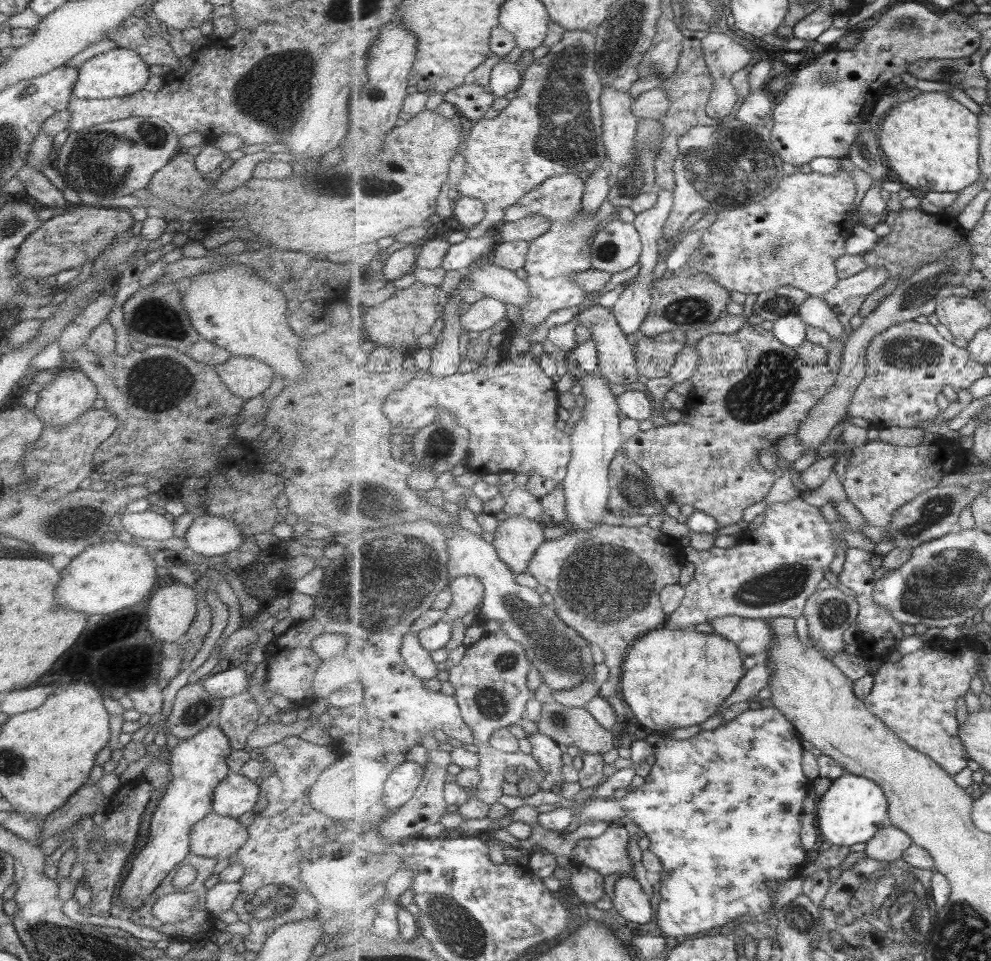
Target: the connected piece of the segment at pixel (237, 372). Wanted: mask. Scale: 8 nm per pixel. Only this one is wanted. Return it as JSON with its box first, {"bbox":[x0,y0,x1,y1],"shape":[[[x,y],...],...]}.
{"bbox":[213,356,275,401],"shape":[[[232,356],[227,362],[213,367],[222,382],[228,386],[228,390],[246,401],[258,396],[258,394],[263,394],[266,388],[270,388],[275,375],[272,367],[251,357]]]}

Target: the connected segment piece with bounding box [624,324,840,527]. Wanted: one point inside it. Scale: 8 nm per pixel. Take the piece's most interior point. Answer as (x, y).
(750, 390)

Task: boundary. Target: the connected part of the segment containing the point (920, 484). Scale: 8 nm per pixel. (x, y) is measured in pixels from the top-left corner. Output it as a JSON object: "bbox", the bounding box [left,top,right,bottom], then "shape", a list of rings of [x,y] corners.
{"bbox":[844,438,974,527],"shape":[[[881,438],[858,447],[849,457],[844,484],[849,500],[864,514],[865,520],[886,527],[896,510],[937,488],[942,478],[966,470],[974,460],[971,452],[945,438],[916,447],[888,444]]]}

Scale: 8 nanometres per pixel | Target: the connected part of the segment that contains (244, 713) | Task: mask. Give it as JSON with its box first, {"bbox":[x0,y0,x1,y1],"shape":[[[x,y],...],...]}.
{"bbox":[217,693,261,750],"shape":[[[249,693],[236,694],[223,699],[217,726],[228,736],[233,750],[243,750],[260,715],[261,709]]]}

